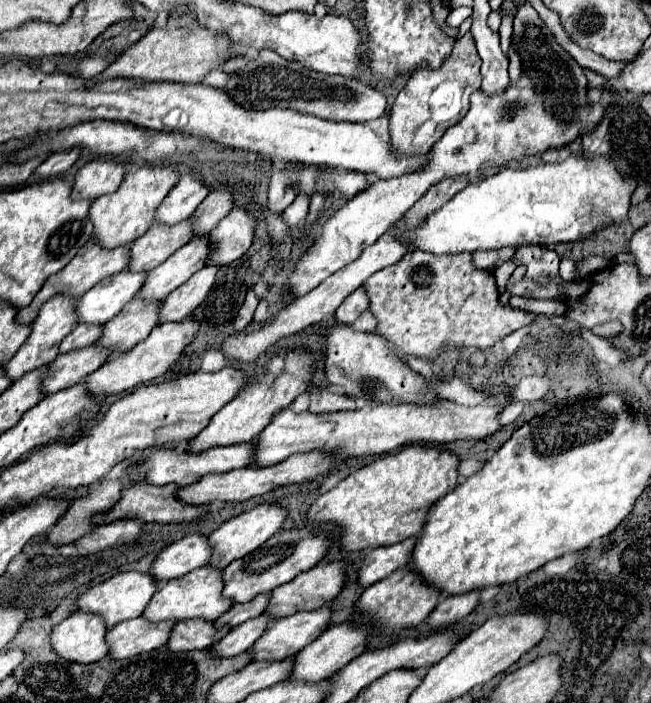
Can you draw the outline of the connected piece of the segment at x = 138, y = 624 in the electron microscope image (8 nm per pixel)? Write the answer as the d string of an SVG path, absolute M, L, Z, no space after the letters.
M144 616L118 622L108 632L108 644L110 644L110 656L112 658L130 658L142 652L150 652L156 648L166 646L170 632L174 628L174 620L162 620L162 622L150 622Z

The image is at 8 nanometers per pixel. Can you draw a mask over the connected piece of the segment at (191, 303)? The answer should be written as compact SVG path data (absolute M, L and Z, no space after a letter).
M208 264L202 270L198 270L188 282L184 282L178 290L170 292L168 298L164 298L164 308L160 310L160 324L162 322L180 322L182 318L190 316L194 308L202 304L206 294L216 282L216 272L220 266Z

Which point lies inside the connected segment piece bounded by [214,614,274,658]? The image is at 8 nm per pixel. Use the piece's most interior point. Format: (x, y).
(240, 639)

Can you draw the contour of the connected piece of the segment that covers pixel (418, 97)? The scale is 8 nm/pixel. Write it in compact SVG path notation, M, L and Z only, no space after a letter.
M466 32L462 38L456 40L452 56L442 64L442 68L438 70L430 70L430 68L418 68L408 84L400 90L400 94L396 96L392 108L390 108L390 146L396 154L426 154L434 142L454 124L458 124L464 116L466 110L470 106L470 94L474 90L480 88L480 58L474 46L474 38L470 32Z

